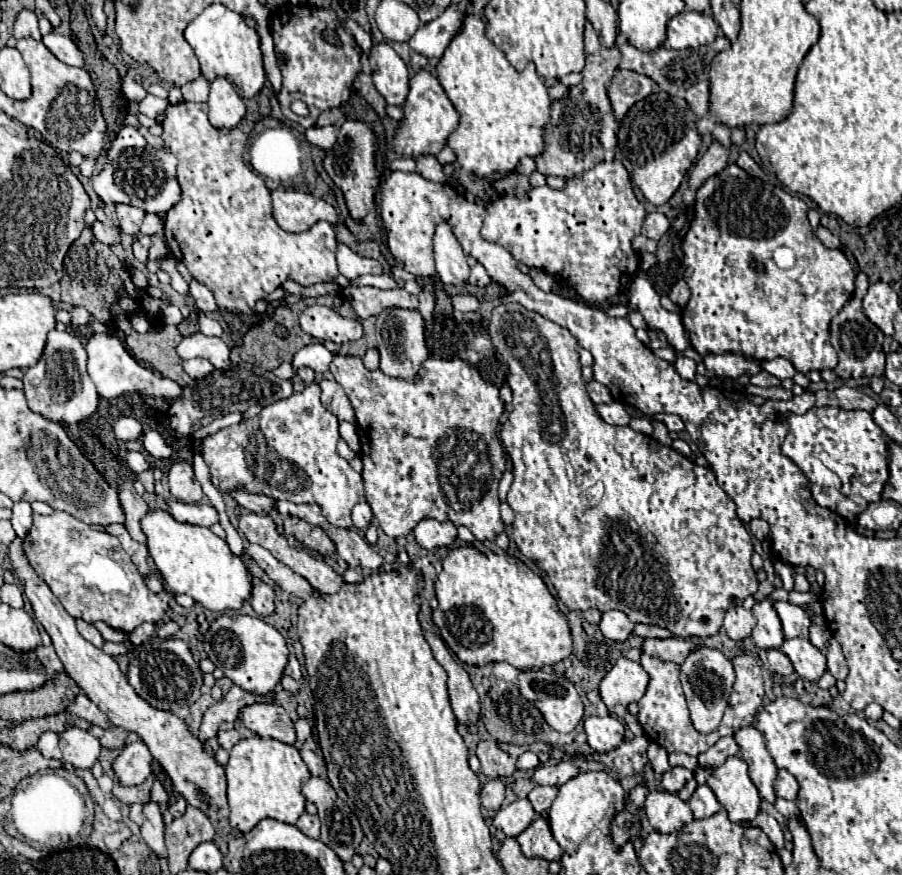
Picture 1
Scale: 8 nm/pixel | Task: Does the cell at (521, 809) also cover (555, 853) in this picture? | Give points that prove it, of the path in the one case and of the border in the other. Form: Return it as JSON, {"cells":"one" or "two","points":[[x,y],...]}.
{"cells":"two","points":[[517,838],[537,819],[538,815]]}

